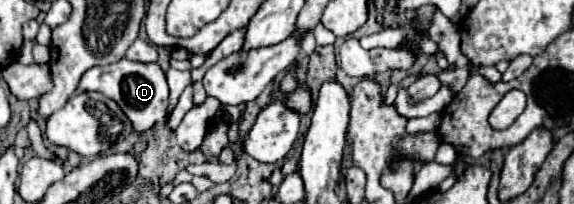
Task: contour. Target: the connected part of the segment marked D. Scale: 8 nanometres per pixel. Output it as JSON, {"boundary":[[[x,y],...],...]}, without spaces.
{"boundary":[[[120,59],[110,65],[98,65],[88,69],[78,85],[80,91],[98,91],[118,103],[118,107],[124,111],[124,115],[130,119],[136,133],[150,131],[158,121],[166,119],[166,107],[168,107],[168,83],[166,75],[160,69],[158,63],[140,63],[130,59]]]}

